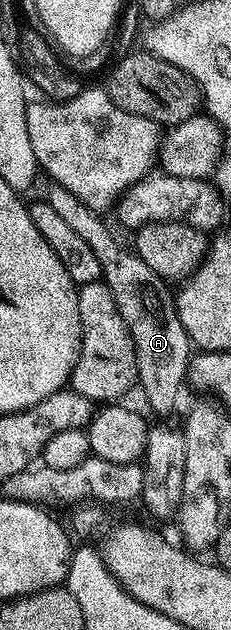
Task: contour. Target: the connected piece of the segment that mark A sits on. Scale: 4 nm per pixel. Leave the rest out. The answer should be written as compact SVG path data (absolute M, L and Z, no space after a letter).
M51 182L50 188L44 195L44 202L52 205L52 209L60 216L61 219L69 225L75 233L80 233L80 237L84 237L84 242L92 248L92 253L96 253L96 261L100 261L102 266L101 282L112 293L112 301L116 305L116 309L120 313L120 317L124 321L124 325L128 329L128 333L132 337L132 345L136 353L136 369L138 377L137 386L142 386L142 391L146 394L146 399L150 402L150 407L154 411L159 411L159 416L166 417L166 414L173 409L178 403L178 394L182 391L182 383L187 382L188 372L190 369L190 357L192 354L192 344L186 330L180 325L178 312L174 310L174 304L168 298L165 299L167 284L156 273L152 273L152 269L148 269L148 265L144 265L144 261L140 261L140 257L129 246L126 247L102 224L103 216L99 212L94 211L88 205L84 205L84 201L80 201L80 197L76 197L76 193L68 193L68 189L64 189L59 183Z

